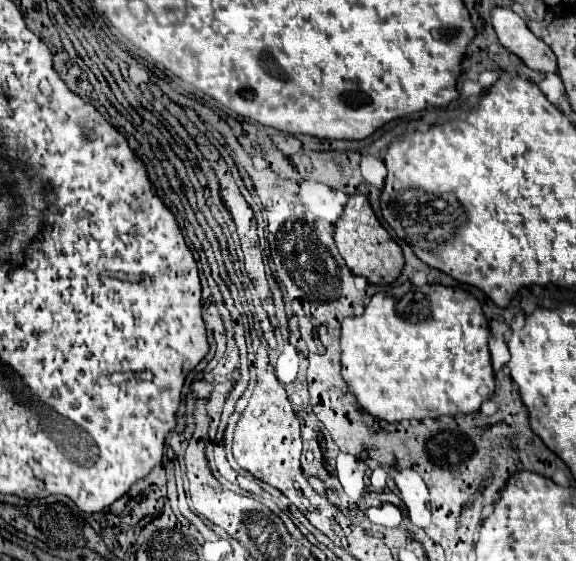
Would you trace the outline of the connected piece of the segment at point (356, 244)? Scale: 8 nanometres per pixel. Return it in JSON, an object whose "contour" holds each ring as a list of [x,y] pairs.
{"contour":[[[358,194],[358,196],[350,196],[342,216],[338,218],[338,222],[334,224],[334,242],[338,246],[340,256],[344,258],[346,266],[350,268],[352,274],[356,276],[364,276],[370,284],[392,284],[398,274],[404,268],[404,256],[400,246],[390,238],[390,234],[382,228],[382,224],[378,222],[370,202],[366,196]]]}

